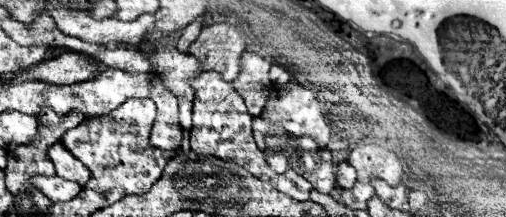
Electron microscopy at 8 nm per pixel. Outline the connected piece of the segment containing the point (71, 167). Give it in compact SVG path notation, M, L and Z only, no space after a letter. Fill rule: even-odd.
M54 143L48 149L48 157L56 167L56 175L70 179L70 181L76 181L80 185L86 185L86 181L90 179L90 171L62 143Z

